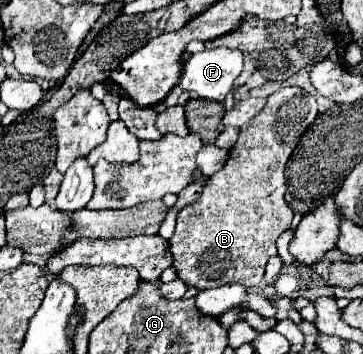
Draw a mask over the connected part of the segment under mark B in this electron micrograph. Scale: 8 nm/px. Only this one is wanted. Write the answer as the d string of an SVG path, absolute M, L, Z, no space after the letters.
M284 86L272 96L268 96L266 106L252 118L250 124L244 124L236 146L230 150L226 166L216 172L210 182L200 192L198 200L178 212L176 232L170 238L170 250L174 256L174 268L188 286L192 288L218 288L228 282L238 282L242 286L256 286L264 276L264 268L270 256L276 256L278 236L290 228L292 210L284 200L286 180L284 166L294 152L300 136L316 118L316 98L302 88Z

